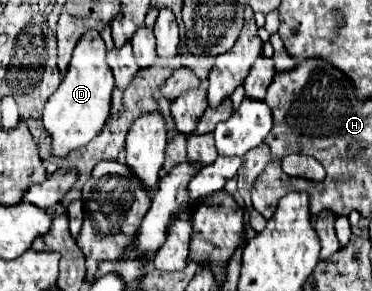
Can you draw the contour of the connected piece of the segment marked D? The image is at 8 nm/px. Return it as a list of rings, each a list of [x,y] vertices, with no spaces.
[[[91,29],[91,33],[85,33],[79,39],[79,45],[75,45],[71,65],[57,87],[57,91],[47,99],[45,111],[43,111],[43,125],[53,137],[51,153],[55,157],[65,157],[73,149],[79,149],[87,145],[93,137],[101,133],[105,127],[105,121],[111,111],[111,93],[113,93],[113,77],[111,69],[105,61],[105,43],[99,35],[99,31]]]

